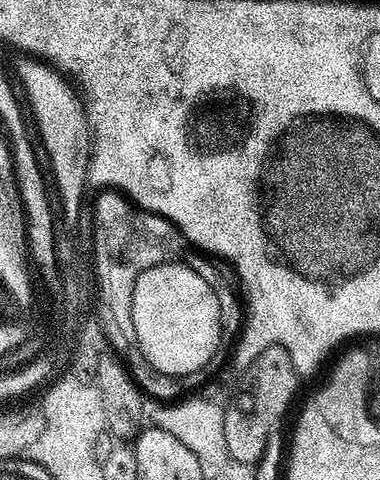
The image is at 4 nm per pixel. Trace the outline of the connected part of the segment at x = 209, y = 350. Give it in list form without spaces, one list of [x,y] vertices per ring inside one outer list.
[[[165,262],[146,270],[134,286],[132,317],[138,349],[148,360],[149,366],[170,376],[188,375],[206,366],[220,345],[220,315],[214,290],[200,273],[189,268],[187,263]]]

